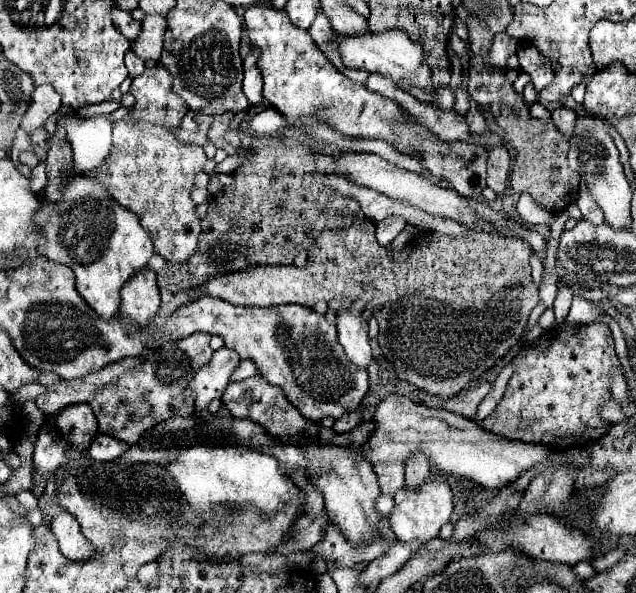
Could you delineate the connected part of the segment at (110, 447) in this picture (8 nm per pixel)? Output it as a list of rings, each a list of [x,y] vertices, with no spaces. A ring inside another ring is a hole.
[[[97,434],[89,446],[89,456],[93,460],[101,460],[101,462],[107,462],[107,460],[115,460],[119,458],[125,450],[127,450],[127,442],[123,440],[117,440],[113,436],[107,436],[107,434]]]

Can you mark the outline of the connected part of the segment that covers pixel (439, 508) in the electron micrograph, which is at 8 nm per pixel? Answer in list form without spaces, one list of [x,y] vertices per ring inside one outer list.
[[[441,474],[429,476],[419,490],[403,488],[395,494],[395,508],[389,516],[389,522],[399,542],[427,542],[431,538],[437,538],[441,526],[449,522],[453,510],[453,494],[449,484],[441,478]]]

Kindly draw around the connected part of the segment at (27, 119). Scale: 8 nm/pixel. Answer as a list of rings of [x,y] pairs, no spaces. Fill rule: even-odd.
[[[47,84],[37,86],[31,98],[33,98],[33,102],[31,102],[31,106],[21,122],[21,128],[25,132],[41,128],[43,122],[61,108],[61,96],[53,90],[53,86],[47,86]]]

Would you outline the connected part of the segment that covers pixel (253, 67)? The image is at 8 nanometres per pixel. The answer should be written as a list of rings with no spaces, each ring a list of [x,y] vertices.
[[[249,52],[247,58],[243,60],[243,92],[247,96],[247,100],[251,104],[259,104],[263,94],[261,94],[261,86],[263,86],[263,78],[259,74],[259,68],[257,68],[257,54],[255,52]]]

